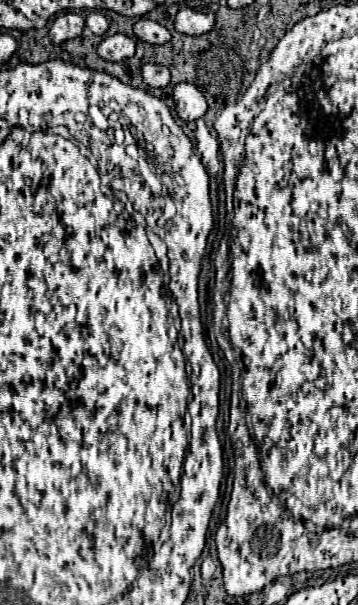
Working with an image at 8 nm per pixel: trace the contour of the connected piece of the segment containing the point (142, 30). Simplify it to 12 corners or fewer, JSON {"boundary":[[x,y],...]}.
{"boundary":[[140,18],[134,34],[148,44],[166,44],[172,38],[158,22]]}

